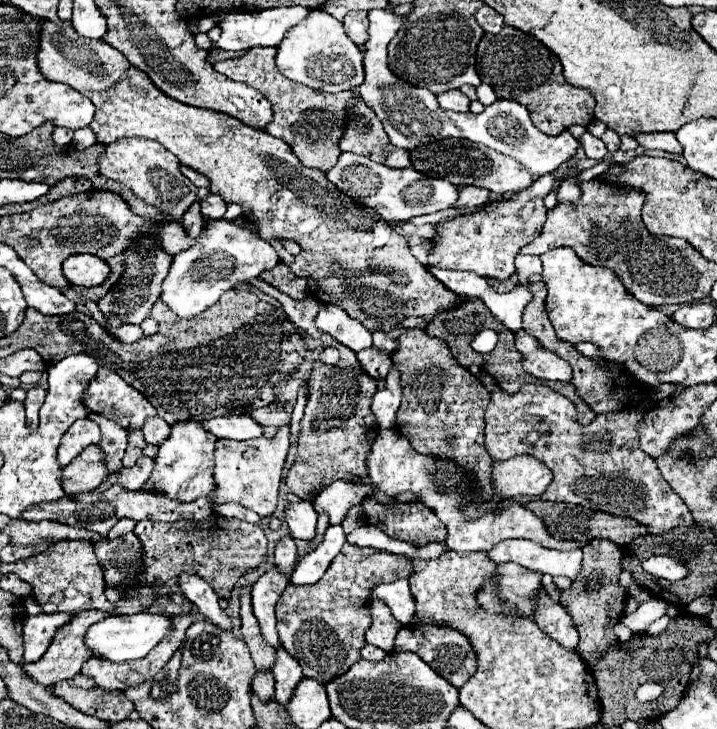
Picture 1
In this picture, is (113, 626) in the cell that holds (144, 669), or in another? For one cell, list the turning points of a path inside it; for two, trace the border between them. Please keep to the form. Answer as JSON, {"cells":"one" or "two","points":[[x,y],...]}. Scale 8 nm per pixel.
{"cells":"two","points":[[93,656],[113,662],[143,659],[152,649],[155,649],[155,646],[160,641],[164,640],[164,637],[172,633],[176,622]]}

